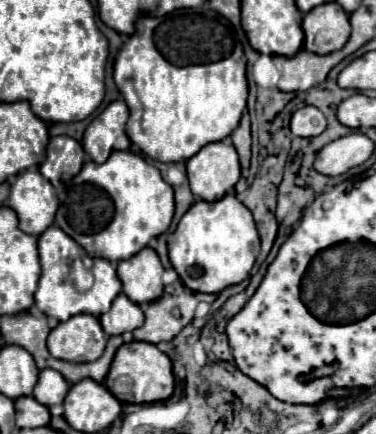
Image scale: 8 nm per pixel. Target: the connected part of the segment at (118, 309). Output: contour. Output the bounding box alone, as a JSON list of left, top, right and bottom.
[99,293,143,335]

